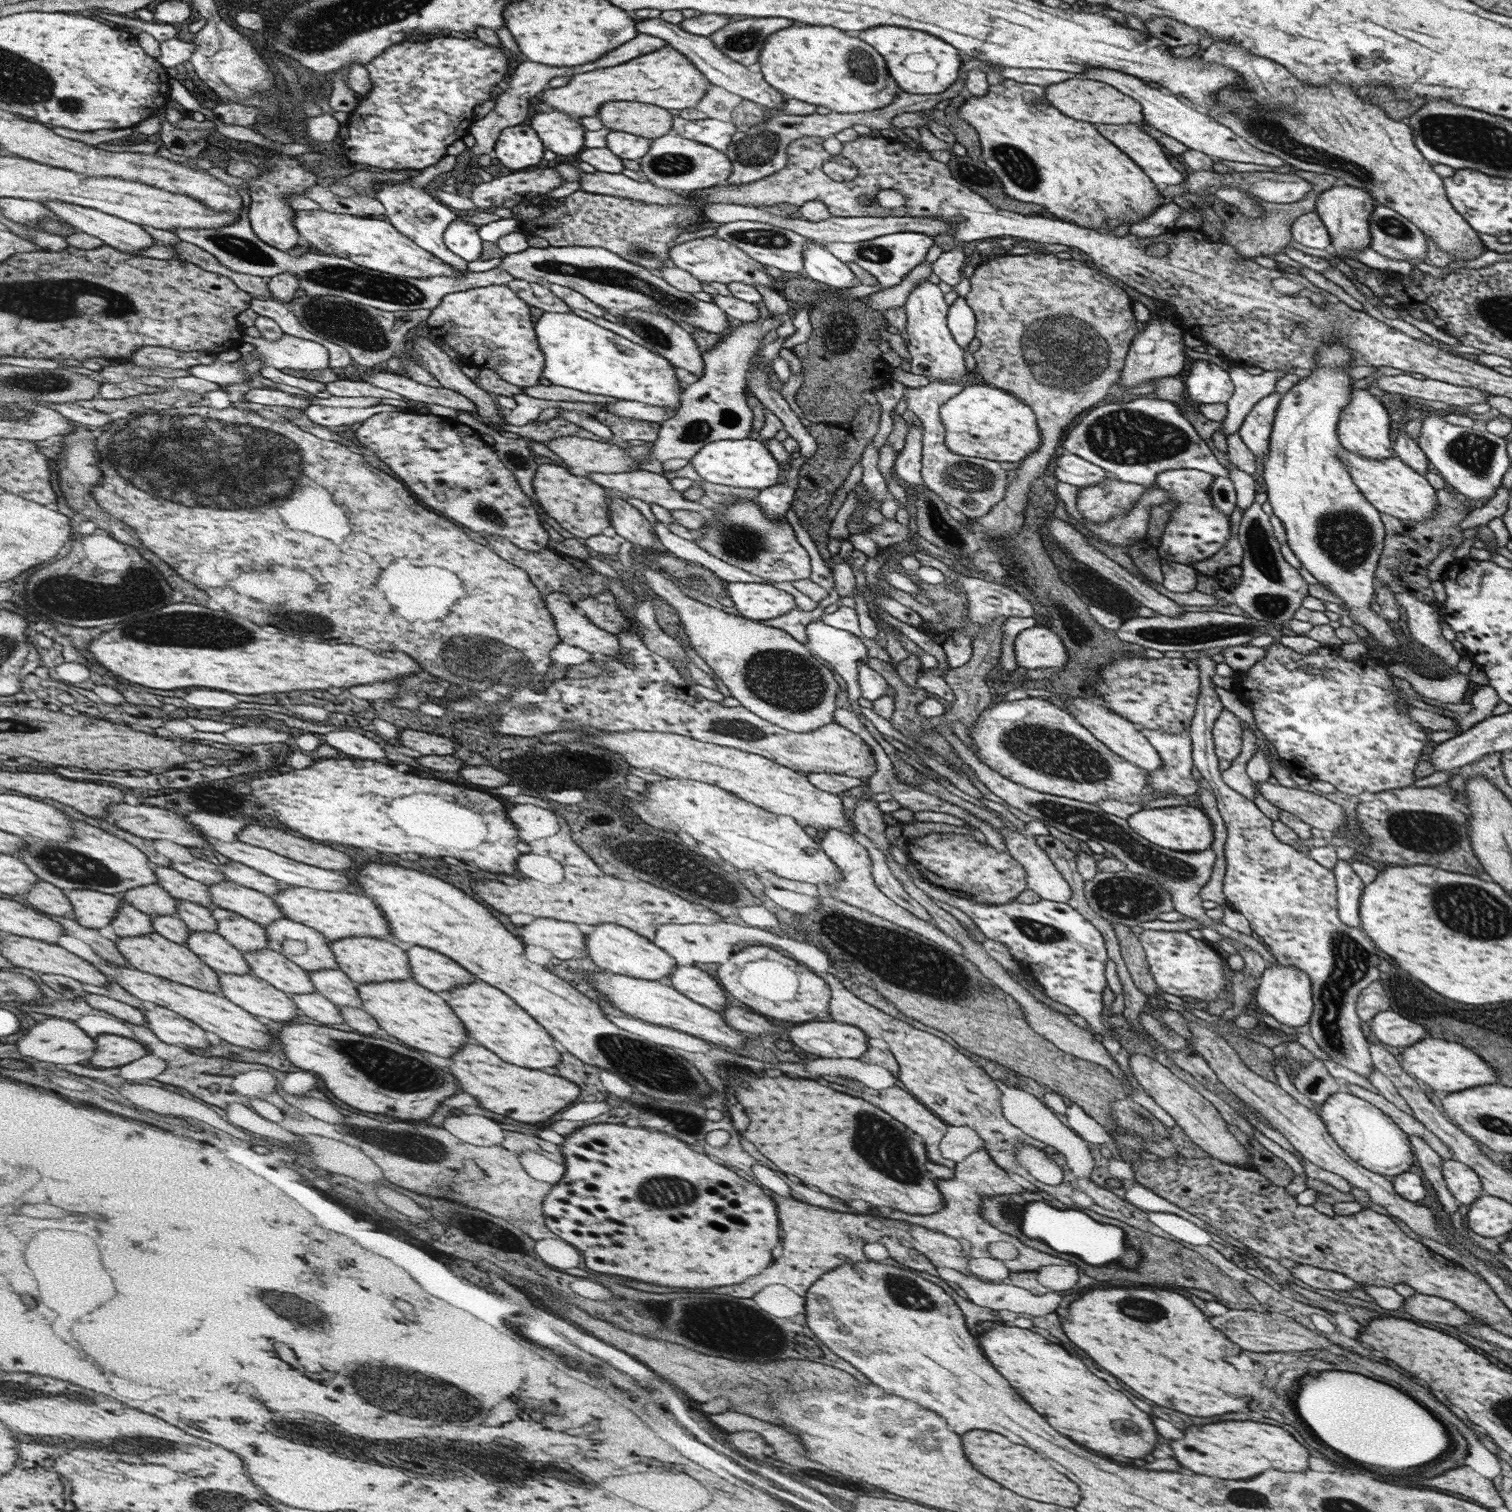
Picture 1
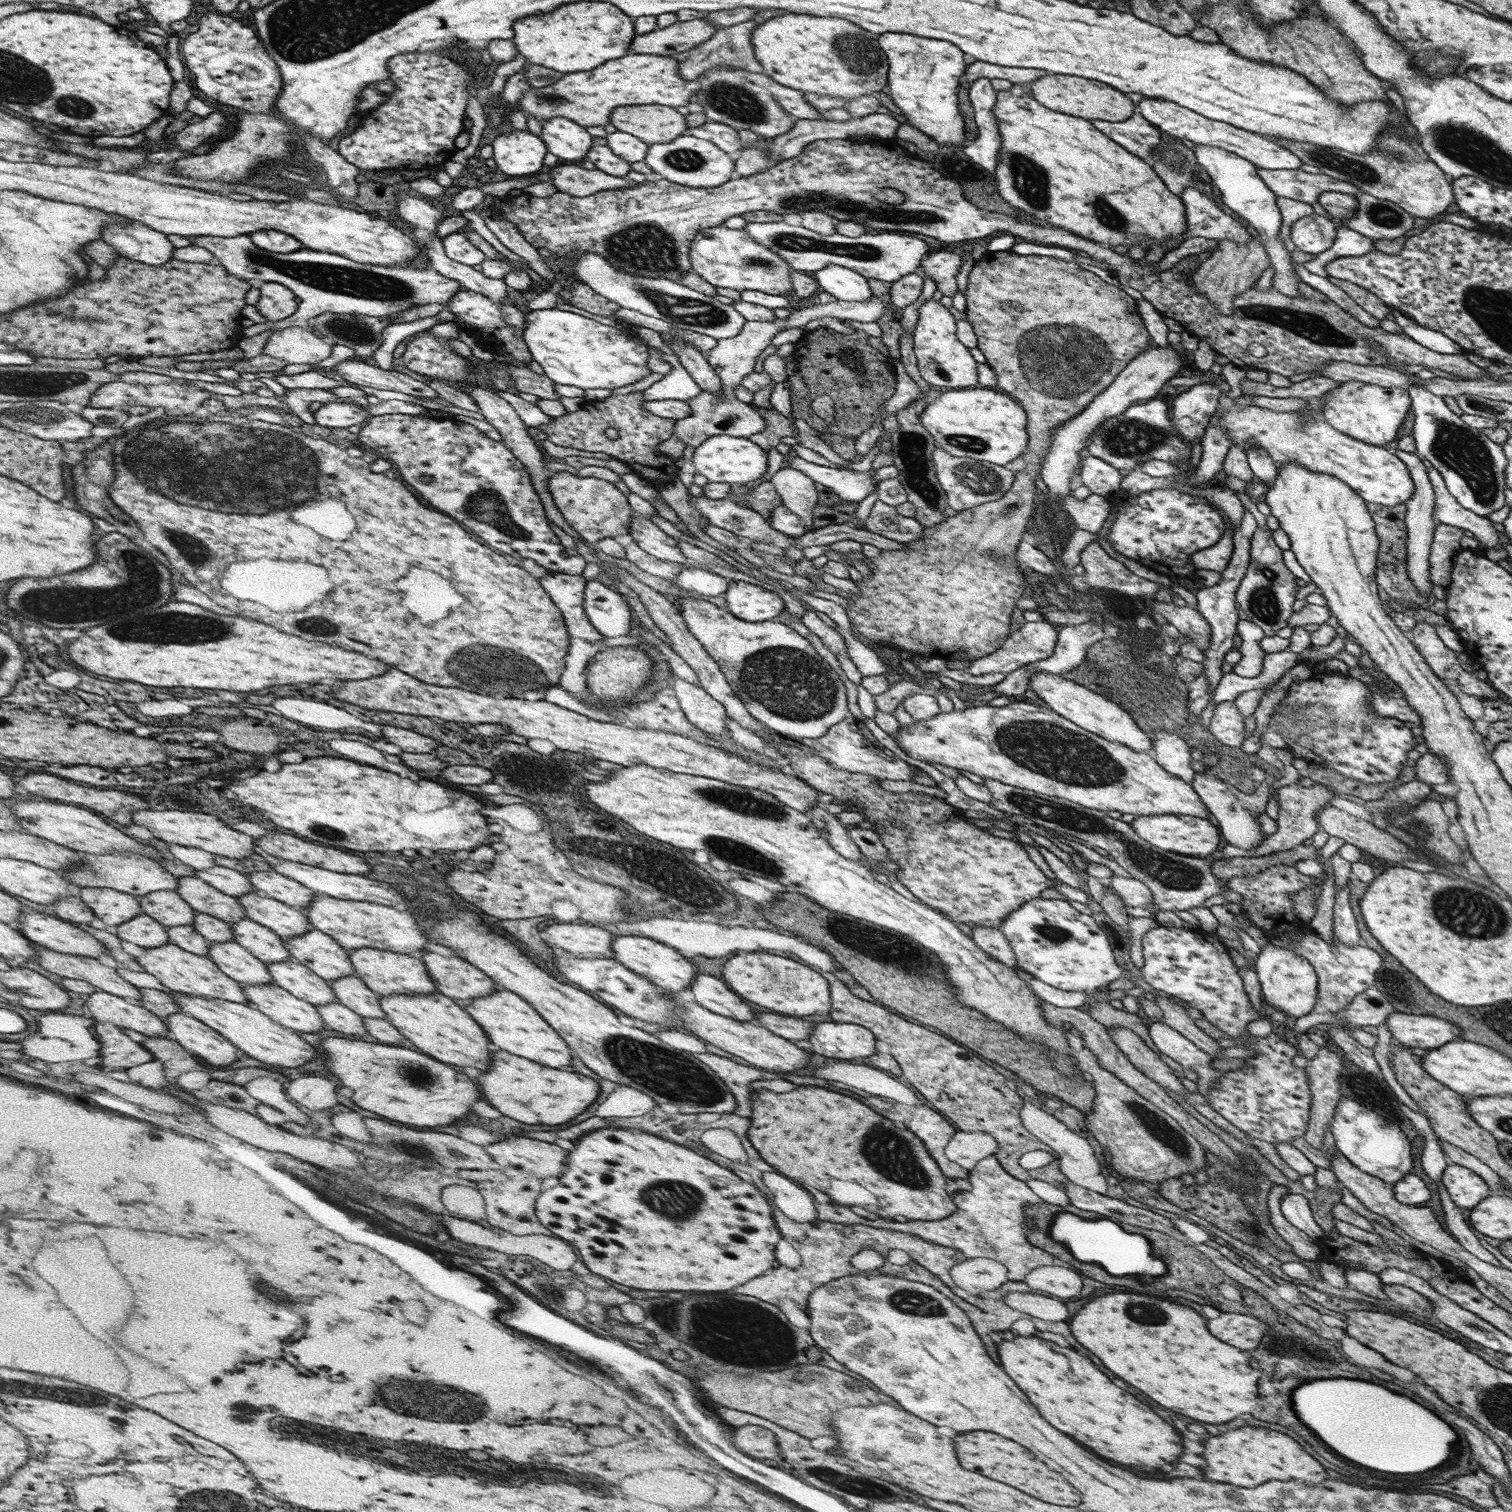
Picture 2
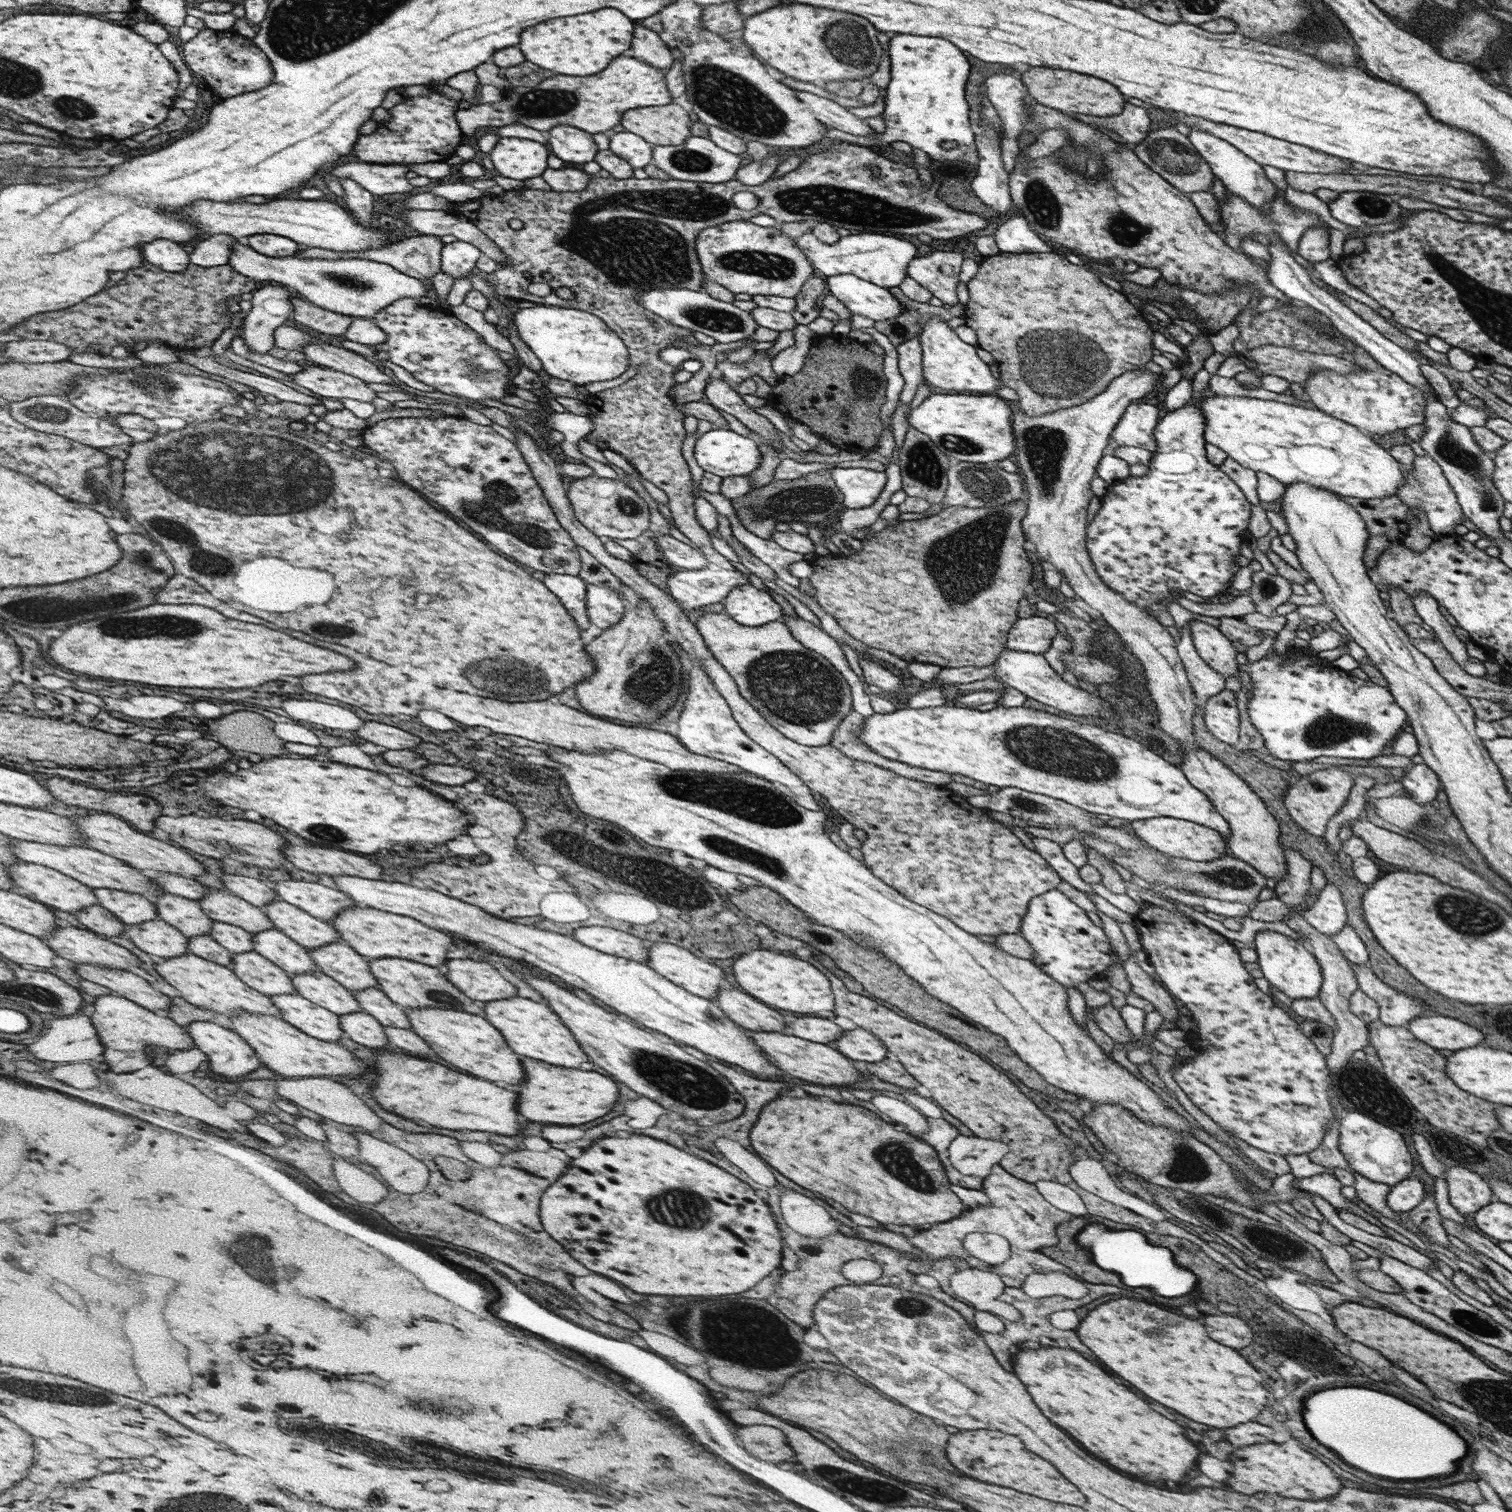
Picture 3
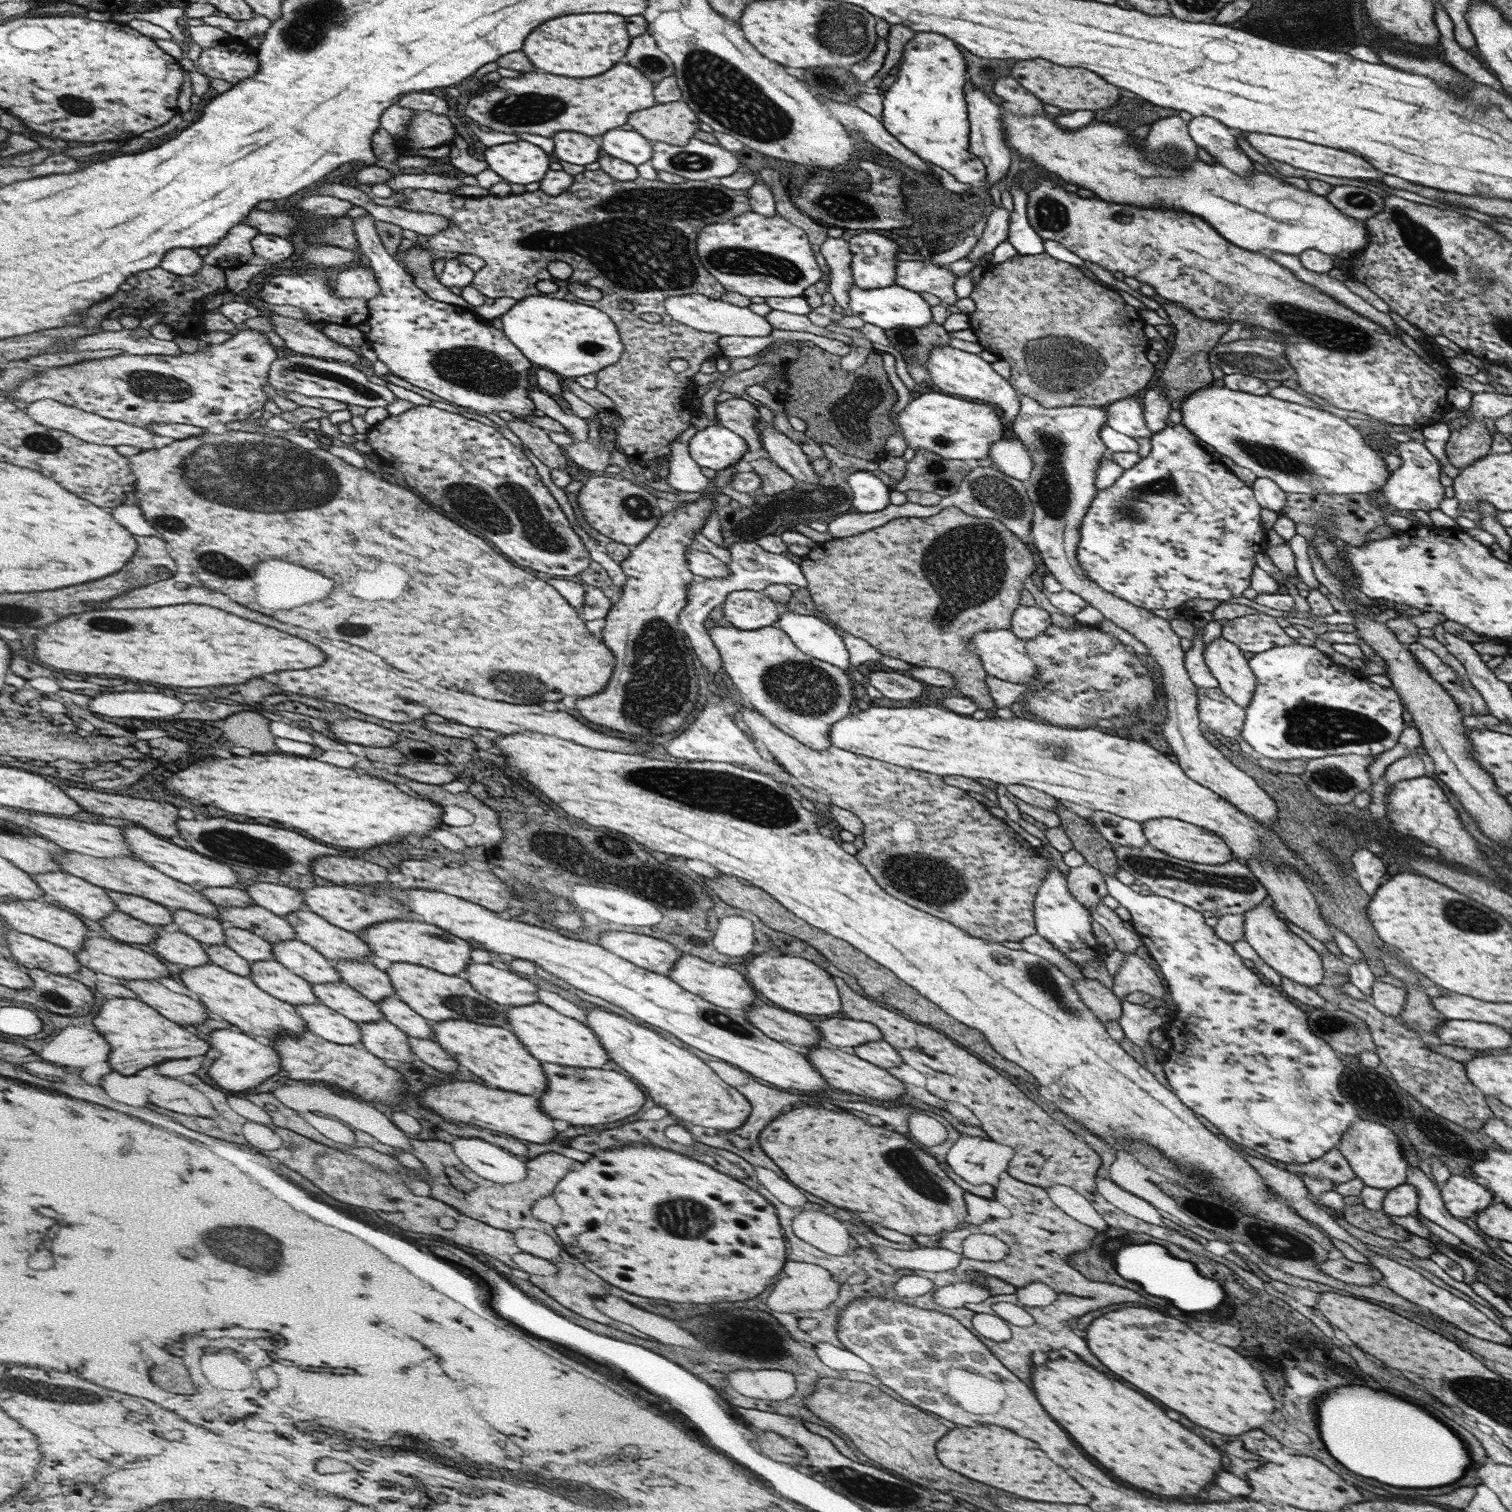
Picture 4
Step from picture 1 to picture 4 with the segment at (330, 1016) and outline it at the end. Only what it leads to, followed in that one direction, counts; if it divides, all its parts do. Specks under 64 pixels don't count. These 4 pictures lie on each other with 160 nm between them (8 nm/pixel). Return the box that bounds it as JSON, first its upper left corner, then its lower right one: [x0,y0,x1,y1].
[358,1019,416,1062]

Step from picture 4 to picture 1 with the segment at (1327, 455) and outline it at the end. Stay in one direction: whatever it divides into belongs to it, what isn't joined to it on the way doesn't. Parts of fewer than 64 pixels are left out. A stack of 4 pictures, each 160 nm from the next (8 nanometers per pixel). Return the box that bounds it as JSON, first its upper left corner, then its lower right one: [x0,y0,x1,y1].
[1339,449,1438,523]

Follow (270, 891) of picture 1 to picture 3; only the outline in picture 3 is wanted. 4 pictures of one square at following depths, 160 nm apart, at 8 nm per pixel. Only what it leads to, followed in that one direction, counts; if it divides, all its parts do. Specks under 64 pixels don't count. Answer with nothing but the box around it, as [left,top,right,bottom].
[269,879,358,923]

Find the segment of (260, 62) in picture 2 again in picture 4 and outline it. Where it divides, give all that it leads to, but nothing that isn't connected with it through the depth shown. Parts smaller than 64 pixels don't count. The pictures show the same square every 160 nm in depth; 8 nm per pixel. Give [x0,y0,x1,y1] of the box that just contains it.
[196,37,259,84]

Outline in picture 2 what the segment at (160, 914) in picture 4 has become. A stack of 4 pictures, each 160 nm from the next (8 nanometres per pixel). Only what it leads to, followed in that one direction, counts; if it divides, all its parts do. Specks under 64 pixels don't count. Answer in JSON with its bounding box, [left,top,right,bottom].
[80,888,144,926]

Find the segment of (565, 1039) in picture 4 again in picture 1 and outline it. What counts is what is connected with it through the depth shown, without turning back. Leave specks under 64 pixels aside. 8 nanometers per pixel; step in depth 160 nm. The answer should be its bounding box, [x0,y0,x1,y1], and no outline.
[443,982,560,1068]

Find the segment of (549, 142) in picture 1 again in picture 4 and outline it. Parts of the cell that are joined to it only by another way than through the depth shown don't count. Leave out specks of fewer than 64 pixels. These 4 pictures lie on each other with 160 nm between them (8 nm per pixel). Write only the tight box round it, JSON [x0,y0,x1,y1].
[552,130,598,166]

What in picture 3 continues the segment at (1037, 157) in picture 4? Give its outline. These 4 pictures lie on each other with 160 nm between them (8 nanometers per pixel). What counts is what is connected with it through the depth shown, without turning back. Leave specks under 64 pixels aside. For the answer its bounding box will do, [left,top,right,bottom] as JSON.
[1219,192,1330,251]

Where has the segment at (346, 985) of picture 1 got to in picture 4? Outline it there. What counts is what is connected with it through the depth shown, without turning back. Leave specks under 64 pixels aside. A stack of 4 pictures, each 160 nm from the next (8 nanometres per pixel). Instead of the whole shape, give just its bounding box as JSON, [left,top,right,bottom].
[377,996,433,1040]

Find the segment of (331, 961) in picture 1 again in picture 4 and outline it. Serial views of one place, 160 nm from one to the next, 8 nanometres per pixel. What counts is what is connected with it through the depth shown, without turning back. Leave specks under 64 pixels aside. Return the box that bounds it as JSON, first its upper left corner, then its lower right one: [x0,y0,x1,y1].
[334,959,396,1004]

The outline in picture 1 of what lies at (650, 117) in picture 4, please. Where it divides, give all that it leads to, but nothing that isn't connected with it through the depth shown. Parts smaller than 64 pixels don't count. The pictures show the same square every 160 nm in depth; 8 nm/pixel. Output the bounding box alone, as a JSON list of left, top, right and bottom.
[599,101,675,139]

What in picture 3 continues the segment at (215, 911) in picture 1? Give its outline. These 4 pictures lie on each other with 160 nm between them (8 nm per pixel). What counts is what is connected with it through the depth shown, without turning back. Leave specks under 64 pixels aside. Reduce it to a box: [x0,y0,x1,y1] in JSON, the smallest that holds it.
[252,929,320,975]

